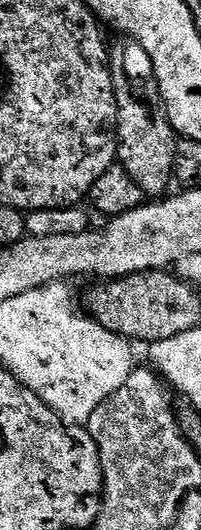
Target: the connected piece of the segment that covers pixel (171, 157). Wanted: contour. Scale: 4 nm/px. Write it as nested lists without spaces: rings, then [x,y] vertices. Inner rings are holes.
[[[112,55],[111,77],[117,98],[117,126],[115,131],[119,142],[117,163],[129,170],[129,178],[141,186],[144,197],[163,198],[168,195],[175,174],[175,149],[177,133],[167,117],[167,107],[163,105],[158,91],[142,88],[127,77],[127,68],[119,56]]]

